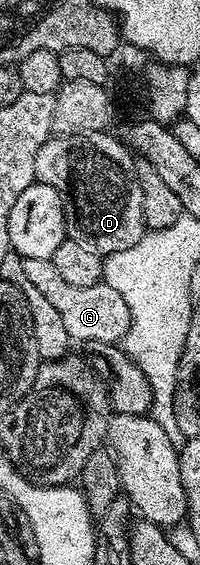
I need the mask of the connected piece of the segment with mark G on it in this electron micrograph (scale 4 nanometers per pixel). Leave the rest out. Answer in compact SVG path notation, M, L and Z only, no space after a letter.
M26 258L24 267L27 278L38 288L38 292L42 292L42 296L46 296L46 301L60 313L69 339L73 343L123 343L132 321L130 320L130 308L126 308L126 300L122 300L122 295L115 288L110 288L102 280L98 284L90 284L90 288L77 288L75 284L68 283L58 273L58 268L54 268L50 258L42 260Z

